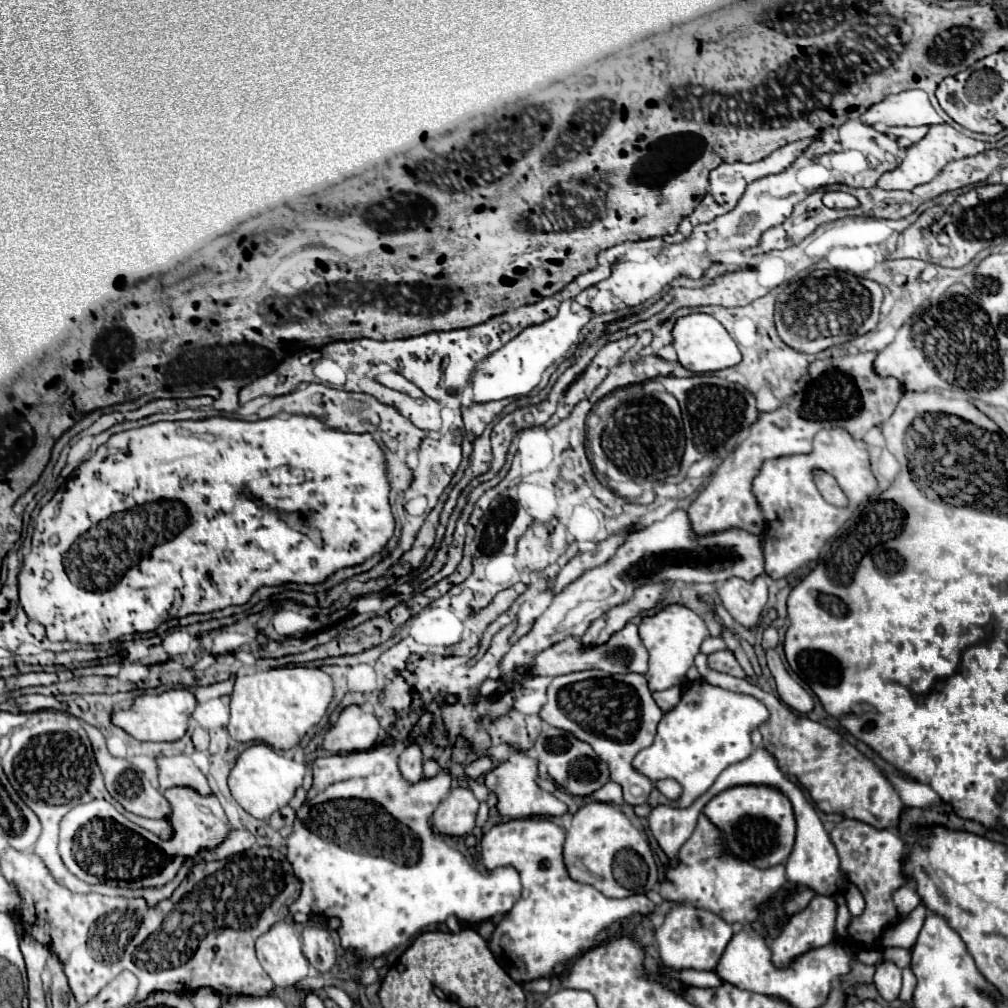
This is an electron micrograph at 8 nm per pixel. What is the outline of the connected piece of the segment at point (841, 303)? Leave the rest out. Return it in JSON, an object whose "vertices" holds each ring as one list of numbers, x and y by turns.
{"vertices":[[815,269,809,275,791,281,775,303,775,325,779,337,803,353,819,353,827,347,851,341,877,327,883,289,871,279,837,269]]}

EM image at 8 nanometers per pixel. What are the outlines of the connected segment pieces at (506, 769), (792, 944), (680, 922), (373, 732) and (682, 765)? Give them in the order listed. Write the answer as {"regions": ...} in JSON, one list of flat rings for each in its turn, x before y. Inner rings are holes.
{"regions":[[[511,751,509,759,485,773,485,785,491,793,497,795,497,811,505,817,519,819,519,817,535,817,535,815,551,815,559,817,567,811,567,805,559,801,555,795,547,793,537,785,539,779,539,769,537,769,537,759,529,757,523,751]],[[817,895,807,909,803,909,801,913,793,915,787,925,783,927,781,935,771,943,771,953,773,953,773,965,777,969,787,969,787,965,791,965,791,961,797,961,803,953,811,951,811,949,819,949,831,943,833,933,835,933,835,915,837,915,837,905,831,897,823,897]],[[675,905,667,915,663,925,655,933,659,955,663,963,675,971,683,969,695,969,695,971,711,971,717,967,727,943,733,937,733,929,729,923,725,923,719,915,699,911,691,905]],[[349,705,341,711,337,723,325,733,325,751,365,751,371,749,381,735,377,717,363,705]],[[697,679,693,683,701,685,701,701,691,697,689,695,691,691,687,689,679,705,671,709,671,713,663,715,653,745,641,749,633,759,635,771,643,773,651,783,671,777,679,781,683,787,683,795,677,801,669,801,665,795,653,789,647,801,651,807,657,805,671,805,675,809,689,807,715,783,715,779,727,765,739,763,753,753,749,735,763,721,769,719,767,707,753,695,713,687,705,679]]]}

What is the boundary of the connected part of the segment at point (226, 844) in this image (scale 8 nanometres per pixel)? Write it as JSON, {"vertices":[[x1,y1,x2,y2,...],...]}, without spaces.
{"vertices":[[231,829,231,833,227,833,227,841,221,841,215,849,207,849,201,853,221,853,221,857,229,857,235,853,243,853,253,843,255,837,247,829]]}

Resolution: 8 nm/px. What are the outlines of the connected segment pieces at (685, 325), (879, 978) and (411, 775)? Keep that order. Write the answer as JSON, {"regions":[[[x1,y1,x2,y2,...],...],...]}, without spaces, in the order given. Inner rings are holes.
{"regions":[[[691,313,681,319,677,319,673,327,673,347,677,351,679,363,693,371,693,373,705,373,705,371,721,371,727,367,733,367,741,361,741,353,731,339,731,335,725,331,725,327,707,313]],[[883,961,881,965,877,965,877,973,875,973,875,987,879,991,879,995,885,1001,893,1001,899,995,901,989,901,969,889,961]],[[409,743,399,751,399,769,407,781,419,781,423,775,423,753,419,743]]]}

